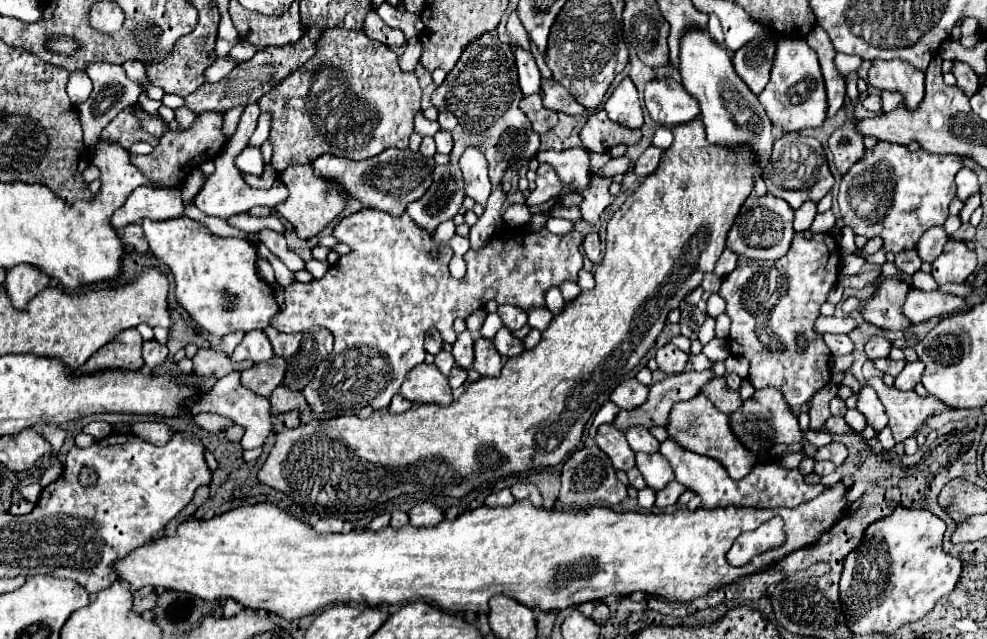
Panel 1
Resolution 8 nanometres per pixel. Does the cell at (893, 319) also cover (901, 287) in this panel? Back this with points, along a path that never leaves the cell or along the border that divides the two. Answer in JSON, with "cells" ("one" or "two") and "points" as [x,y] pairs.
{"cells":"one","points":[[896,303]]}

